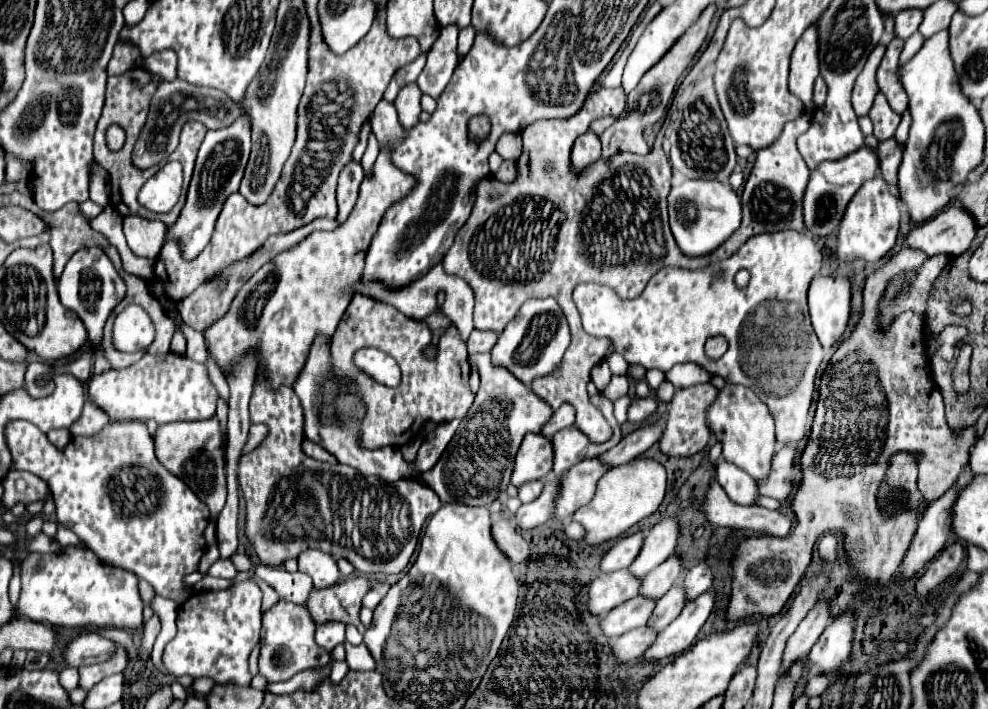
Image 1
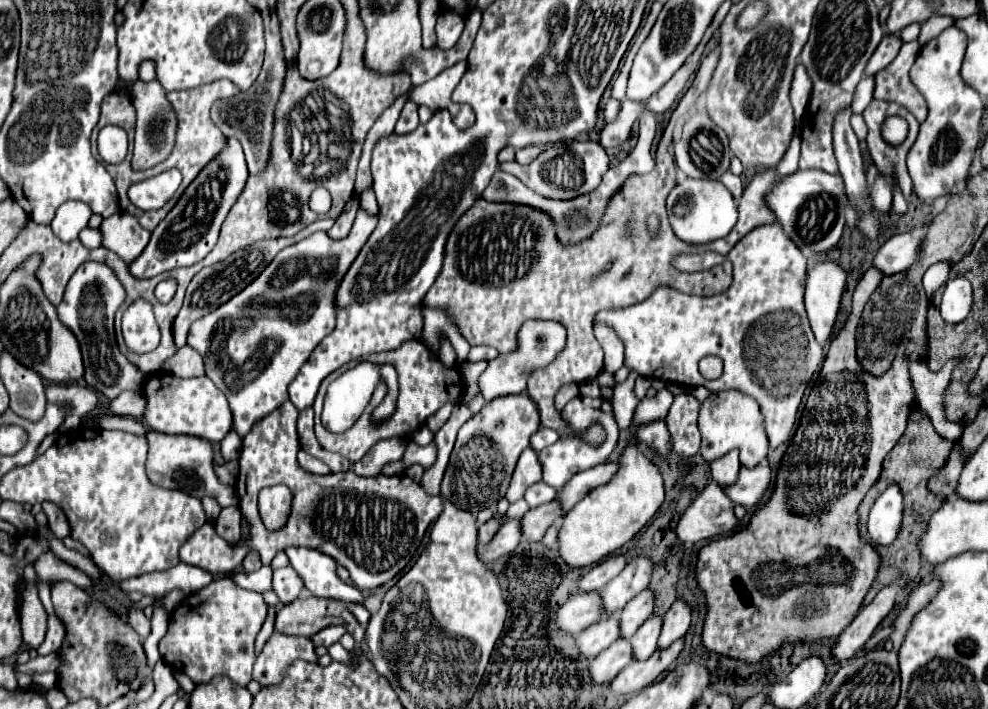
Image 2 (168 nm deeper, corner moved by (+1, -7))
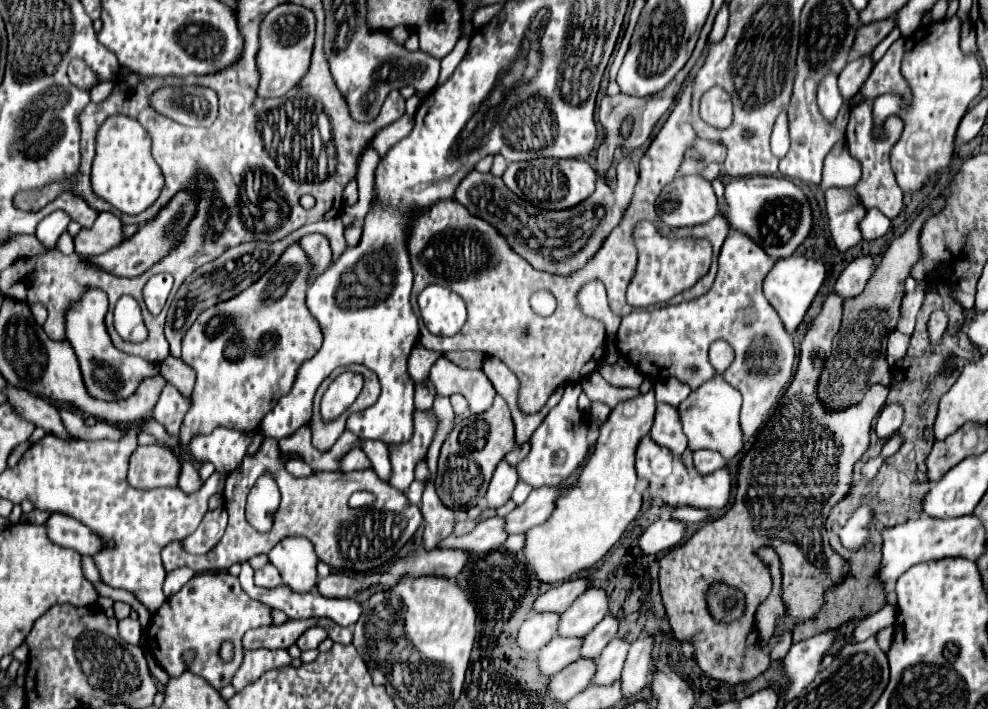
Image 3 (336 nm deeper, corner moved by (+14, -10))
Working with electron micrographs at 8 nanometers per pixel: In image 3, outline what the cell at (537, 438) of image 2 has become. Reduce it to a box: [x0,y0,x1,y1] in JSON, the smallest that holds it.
[506,444,528,466]

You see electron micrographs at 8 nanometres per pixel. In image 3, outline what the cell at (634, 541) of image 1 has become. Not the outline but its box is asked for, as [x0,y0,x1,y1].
[532,578,586,614]

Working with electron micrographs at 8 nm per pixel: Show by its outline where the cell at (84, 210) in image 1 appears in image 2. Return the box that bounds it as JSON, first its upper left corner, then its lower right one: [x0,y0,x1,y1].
[51,201,93,241]

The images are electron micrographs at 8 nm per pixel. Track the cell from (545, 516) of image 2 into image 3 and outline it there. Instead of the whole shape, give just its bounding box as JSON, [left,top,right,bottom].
[438,518,508,554]

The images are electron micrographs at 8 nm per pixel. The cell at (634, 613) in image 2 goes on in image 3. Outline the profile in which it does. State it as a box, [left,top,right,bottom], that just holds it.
[580,614,618,660]

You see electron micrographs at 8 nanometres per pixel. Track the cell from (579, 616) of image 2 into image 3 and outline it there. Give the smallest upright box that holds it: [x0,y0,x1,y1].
[516,614,560,652]

